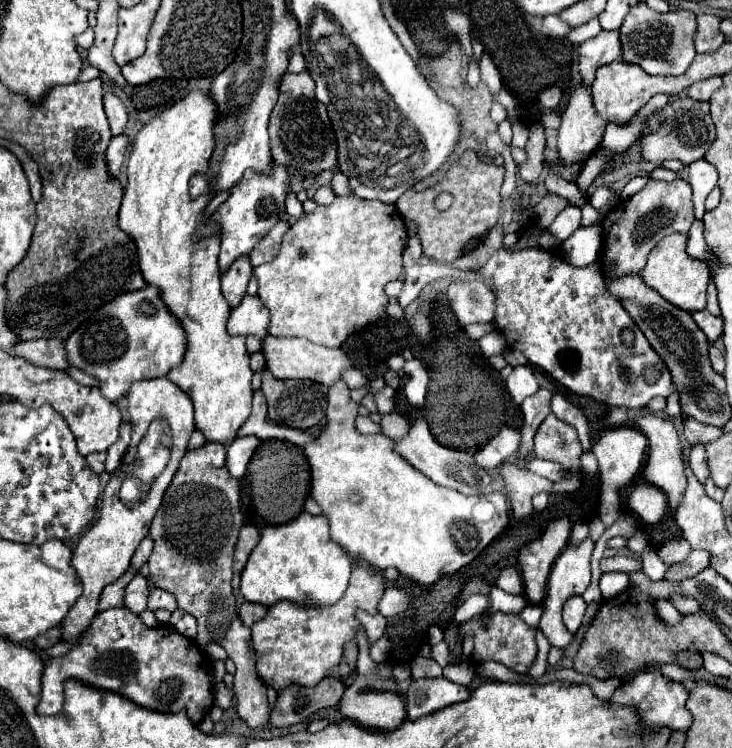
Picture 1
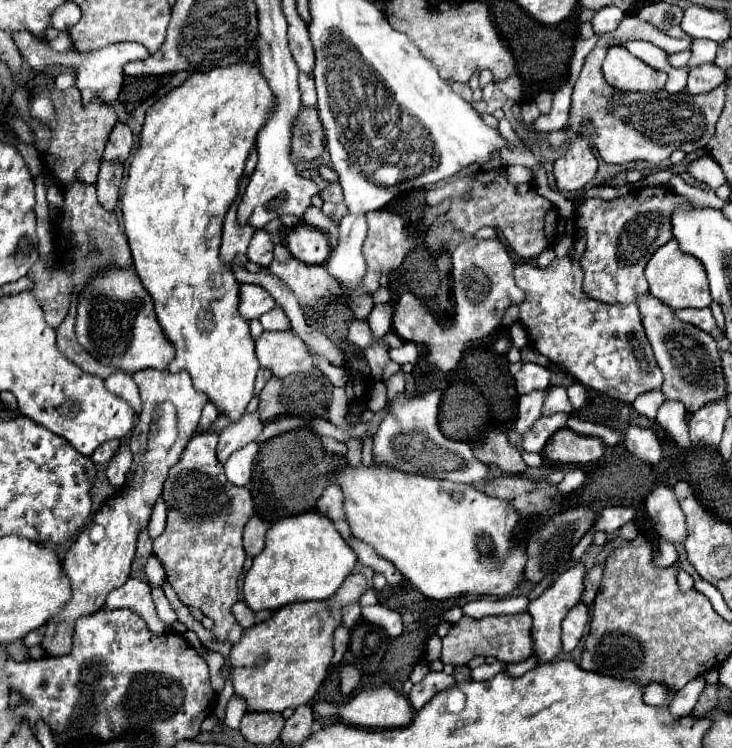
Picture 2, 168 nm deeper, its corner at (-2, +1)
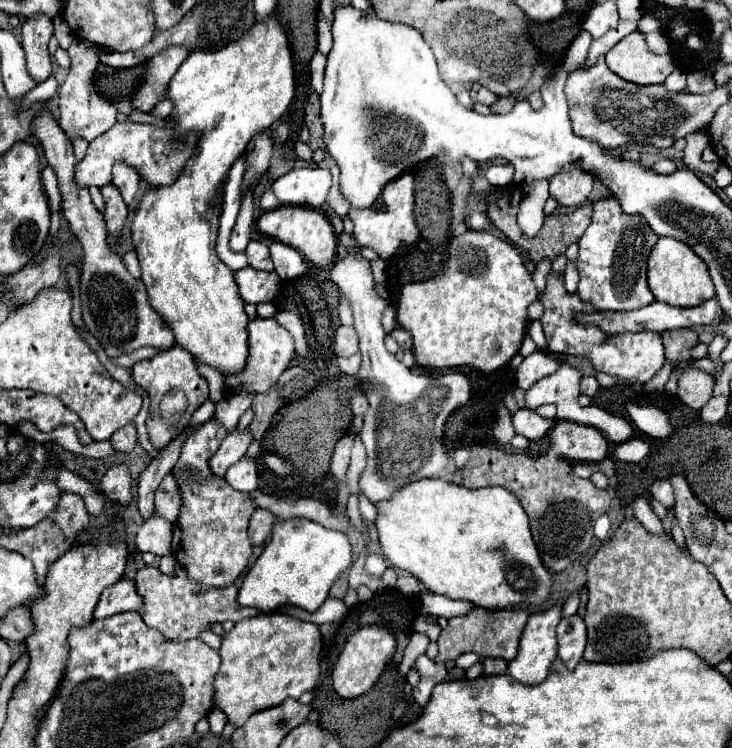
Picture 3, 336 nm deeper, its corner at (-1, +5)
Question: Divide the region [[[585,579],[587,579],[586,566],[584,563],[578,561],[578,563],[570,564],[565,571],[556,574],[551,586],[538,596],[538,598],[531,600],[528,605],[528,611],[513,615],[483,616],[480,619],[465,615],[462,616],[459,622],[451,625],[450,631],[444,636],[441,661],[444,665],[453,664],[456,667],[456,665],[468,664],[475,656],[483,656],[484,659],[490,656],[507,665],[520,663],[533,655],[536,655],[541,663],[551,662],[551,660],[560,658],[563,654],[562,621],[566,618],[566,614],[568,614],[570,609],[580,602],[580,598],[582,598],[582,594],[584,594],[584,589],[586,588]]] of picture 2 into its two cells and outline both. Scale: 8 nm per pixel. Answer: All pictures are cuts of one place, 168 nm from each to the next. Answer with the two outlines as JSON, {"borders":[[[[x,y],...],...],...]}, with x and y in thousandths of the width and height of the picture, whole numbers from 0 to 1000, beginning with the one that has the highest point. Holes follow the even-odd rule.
{"borders":[[[[781,753],[779,757],[760,767],[757,778],[735,799],[725,802],[721,809],[721,821],[727,825],[727,854],[730,854],[730,873],[739,886],[753,885],[769,874],[768,865],[768,830],[783,810],[792,805],[798,794],[802,761],[798,753]]],[[[720,817],[701,822],[669,822],[650,828],[631,824],[627,832],[616,836],[616,841],[607,850],[607,864],[602,869],[602,884],[607,889],[635,889],[649,880],[668,877],[689,888],[710,886],[723,881],[730,873],[730,854],[727,854],[727,825]]]]}

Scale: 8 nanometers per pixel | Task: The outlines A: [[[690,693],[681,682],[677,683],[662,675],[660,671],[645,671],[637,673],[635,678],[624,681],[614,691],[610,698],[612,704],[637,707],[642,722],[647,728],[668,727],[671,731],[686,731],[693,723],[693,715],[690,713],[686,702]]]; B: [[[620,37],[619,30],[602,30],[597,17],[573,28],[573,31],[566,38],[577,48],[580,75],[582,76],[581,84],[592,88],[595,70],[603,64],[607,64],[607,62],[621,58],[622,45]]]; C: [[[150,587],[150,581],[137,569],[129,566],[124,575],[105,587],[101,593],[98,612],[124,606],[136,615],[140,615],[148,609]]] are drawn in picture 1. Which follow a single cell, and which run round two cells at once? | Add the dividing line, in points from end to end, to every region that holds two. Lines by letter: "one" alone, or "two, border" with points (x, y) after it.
A: one
B: two, border (603, 30), (584, 40), (577, 48)
C: two, border (137, 571), (125, 587), (122, 600), (123, 605)

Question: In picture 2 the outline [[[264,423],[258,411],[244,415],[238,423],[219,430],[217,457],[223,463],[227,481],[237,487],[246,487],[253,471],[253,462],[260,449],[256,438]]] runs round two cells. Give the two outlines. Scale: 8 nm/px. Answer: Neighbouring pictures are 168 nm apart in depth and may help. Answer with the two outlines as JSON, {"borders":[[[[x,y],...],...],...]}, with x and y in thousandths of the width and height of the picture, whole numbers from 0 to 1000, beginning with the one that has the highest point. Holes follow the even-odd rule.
{"borders":[[[[352,549],[333,555],[325,566],[316,566],[311,571],[299,575],[299,590],[296,595],[296,611],[303,619],[317,606],[328,602],[340,591],[351,588],[354,580],[359,576],[361,566],[355,560]]],[[[340,591],[328,602],[317,606],[305,619],[310,643],[324,651],[336,651],[346,630],[346,618],[355,600],[352,591]]]]}

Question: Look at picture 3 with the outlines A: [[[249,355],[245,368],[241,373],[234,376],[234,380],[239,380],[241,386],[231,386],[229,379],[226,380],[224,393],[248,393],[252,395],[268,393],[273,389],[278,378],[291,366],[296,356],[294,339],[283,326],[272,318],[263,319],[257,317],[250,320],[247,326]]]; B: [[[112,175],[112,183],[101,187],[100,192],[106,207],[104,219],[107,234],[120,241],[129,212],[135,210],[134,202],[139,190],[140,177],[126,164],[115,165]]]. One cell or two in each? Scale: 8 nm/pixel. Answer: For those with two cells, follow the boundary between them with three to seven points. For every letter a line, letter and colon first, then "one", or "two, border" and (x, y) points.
A: one
B: two, border (112, 182), (124, 203), (130, 209)

